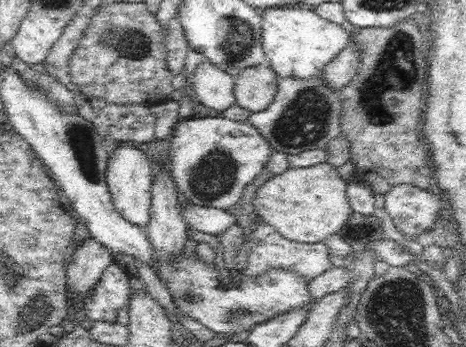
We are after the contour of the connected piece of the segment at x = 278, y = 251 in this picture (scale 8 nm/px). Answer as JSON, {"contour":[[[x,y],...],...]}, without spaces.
{"contour":[[[263,222],[258,224],[256,230],[250,235],[248,247],[248,262],[243,270],[243,273],[248,277],[258,277],[262,273],[266,273],[268,269],[289,269],[295,271],[298,275],[304,278],[304,281],[312,281],[314,277],[322,275],[322,272],[328,271],[333,267],[332,261],[328,256],[329,250],[324,240],[318,243],[300,243],[292,241],[280,235],[276,228],[270,224]]]}

